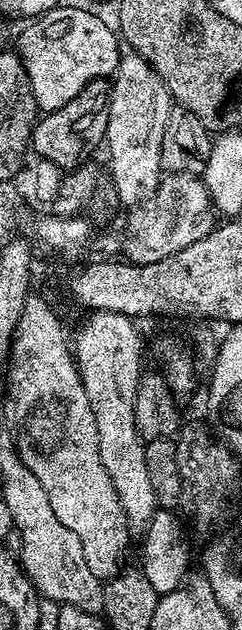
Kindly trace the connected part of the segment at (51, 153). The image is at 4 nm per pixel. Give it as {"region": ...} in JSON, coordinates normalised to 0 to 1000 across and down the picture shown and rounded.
{"region":[[[405,124],[351,133],[351,140],[335,140],[335,146],[318,146],[318,152],[285,159],[285,165],[269,165],[269,171],[227,175],[211,181],[178,181],[149,192],[145,208],[128,211],[124,237],[140,243],[149,238],[161,251],[236,260],[264,273],[347,262],[355,251],[343,249],[355,248],[376,225],[421,227],[442,217],[455,157],[459,132],[446,125]]]}

